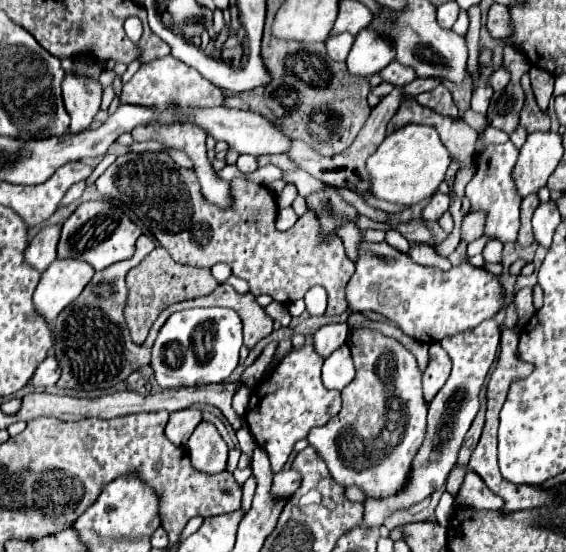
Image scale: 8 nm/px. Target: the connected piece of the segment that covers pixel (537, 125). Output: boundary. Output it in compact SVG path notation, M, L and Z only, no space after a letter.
M528 75L522 77L522 87L524 87L524 93L526 93L526 103L524 103L524 109L520 113L520 123L528 129L528 133L548 131L550 129L550 117L538 109Z

